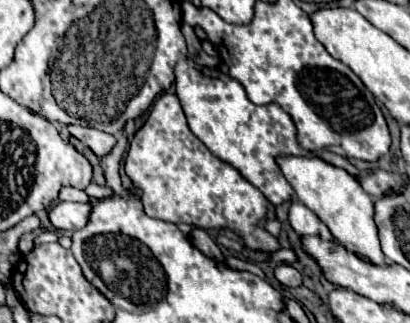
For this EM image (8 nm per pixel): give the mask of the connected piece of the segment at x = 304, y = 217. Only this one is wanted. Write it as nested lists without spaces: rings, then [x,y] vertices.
[[[291,201],[289,223],[297,235],[319,235],[323,239],[333,239],[327,225],[321,223],[321,219],[311,209],[307,209],[301,201]]]

